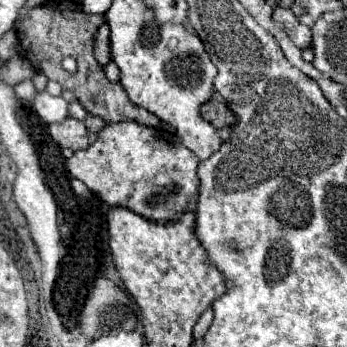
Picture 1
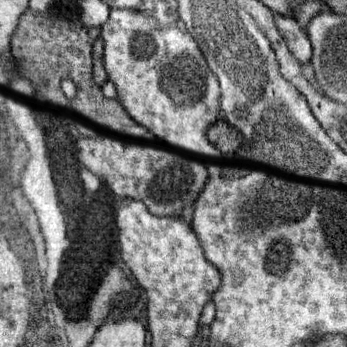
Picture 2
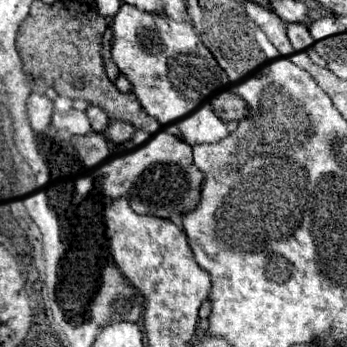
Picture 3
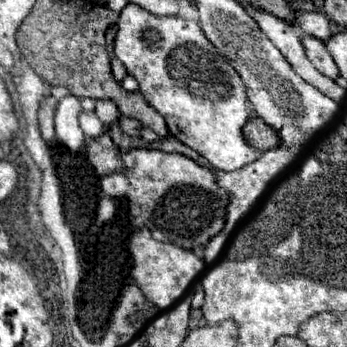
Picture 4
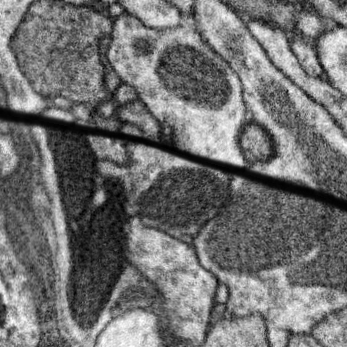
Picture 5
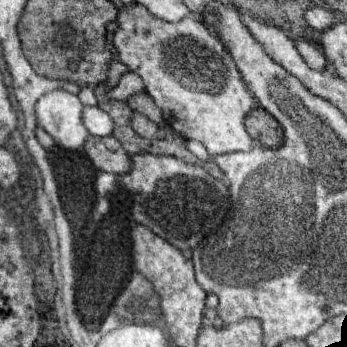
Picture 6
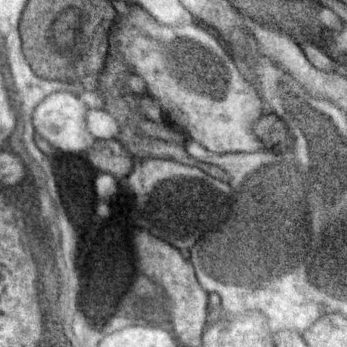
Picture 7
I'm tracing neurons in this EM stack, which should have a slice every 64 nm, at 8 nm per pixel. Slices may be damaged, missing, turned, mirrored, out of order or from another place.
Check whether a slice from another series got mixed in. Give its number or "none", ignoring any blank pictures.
none

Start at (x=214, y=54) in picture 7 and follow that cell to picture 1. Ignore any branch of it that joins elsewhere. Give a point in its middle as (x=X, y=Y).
(x=164, y=67)

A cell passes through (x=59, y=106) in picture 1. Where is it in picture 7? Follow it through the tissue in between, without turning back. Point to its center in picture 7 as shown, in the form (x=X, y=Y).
(x=102, y=124)

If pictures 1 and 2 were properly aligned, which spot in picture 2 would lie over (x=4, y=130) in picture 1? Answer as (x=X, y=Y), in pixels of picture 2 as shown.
(x=10, y=113)

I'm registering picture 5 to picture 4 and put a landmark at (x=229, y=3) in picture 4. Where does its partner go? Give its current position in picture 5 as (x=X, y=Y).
(x=221, y=4)

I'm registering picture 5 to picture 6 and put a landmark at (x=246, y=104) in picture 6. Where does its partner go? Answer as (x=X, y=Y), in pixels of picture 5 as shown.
(x=249, y=120)

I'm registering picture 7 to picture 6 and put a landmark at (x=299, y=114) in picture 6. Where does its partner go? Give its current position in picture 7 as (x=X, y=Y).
(x=302, y=112)

